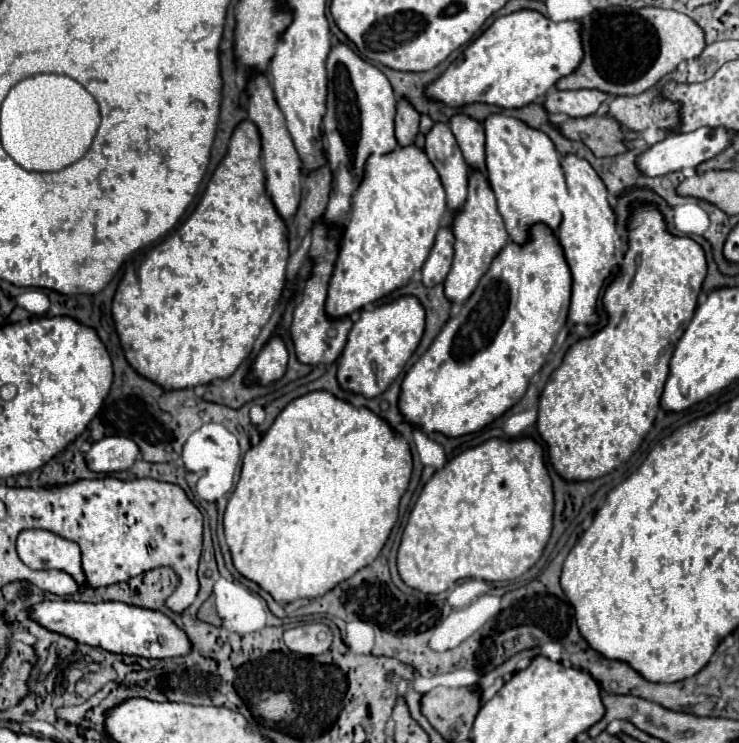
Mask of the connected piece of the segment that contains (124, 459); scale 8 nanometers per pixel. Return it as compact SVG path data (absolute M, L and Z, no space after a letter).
M112 435L96 441L92 449L86 453L86 463L96 473L112 473L126 471L138 459L140 449L132 439L122 435Z

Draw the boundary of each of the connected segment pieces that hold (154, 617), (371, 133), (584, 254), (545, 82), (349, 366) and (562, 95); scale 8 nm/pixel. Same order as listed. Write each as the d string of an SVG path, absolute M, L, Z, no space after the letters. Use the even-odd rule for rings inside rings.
M42 601L32 607L30 617L36 619L42 627L62 633L78 643L92 647L102 647L110 653L136 655L146 659L166 659L182 657L192 651L188 635L180 629L168 615L154 609L144 609L118 601L100 601L100 603L82 603L82 601Z
M336 43L326 61L328 99L322 119L328 163L332 169L332 191L324 213L326 223L344 227L350 215L350 199L364 175L364 163L370 153L388 153L398 141L394 137L396 97L386 75L358 57L346 43Z
M568 153L562 157L562 169L570 195L570 207L558 227L558 241L564 249L564 257L572 271L572 323L596 323L596 301L604 279L616 265L616 255L622 251L620 235L616 233L616 217L606 199L606 187L586 159L578 159Z
M520 9L510 15L498 17L456 61L450 63L450 67L428 85L426 93L428 97L442 101L450 107L468 105L468 103L490 103L504 109L520 109L530 103L542 101L542 97L548 93L550 87L556 85L558 79L570 75L580 67L580 59L584 57L582 43L580 43L580 21L564 21L564 23L552 23L548 17L544 17L538 11L532 9Z
M402 295L392 303L382 303L372 311L364 311L348 333L346 347L338 361L338 383L342 389L376 397L400 375L424 333L424 307L414 295Z
M580 89L580 91L552 91L544 99L548 113L566 113L570 117L588 117L608 99L604 91Z

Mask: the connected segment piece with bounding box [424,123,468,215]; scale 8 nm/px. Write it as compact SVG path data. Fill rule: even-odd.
M434 123L434 127L426 135L424 151L442 179L442 185L446 189L448 209L454 215L466 199L468 163L464 161L460 147L446 123Z

